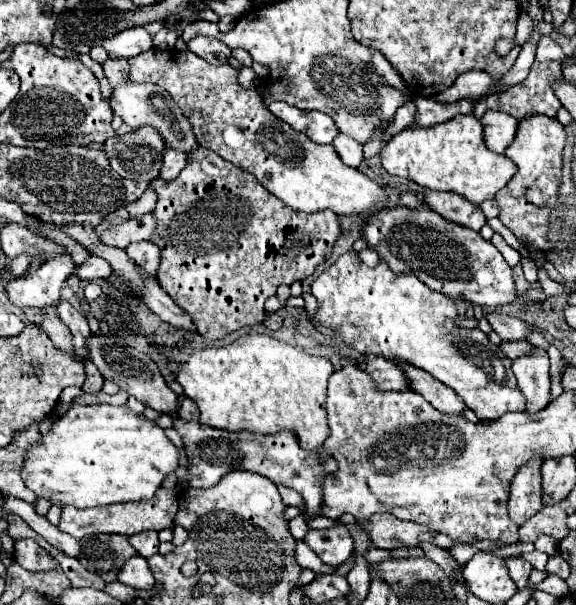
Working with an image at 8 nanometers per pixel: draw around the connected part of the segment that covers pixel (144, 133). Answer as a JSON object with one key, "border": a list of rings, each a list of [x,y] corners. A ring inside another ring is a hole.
{"border":[[[142,126],[124,136],[114,136],[104,144],[112,170],[130,180],[154,180],[162,168],[166,144],[154,126]]]}

